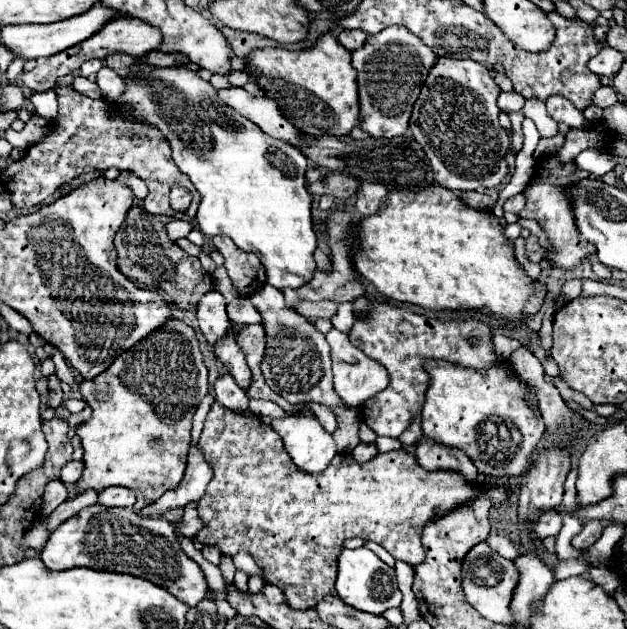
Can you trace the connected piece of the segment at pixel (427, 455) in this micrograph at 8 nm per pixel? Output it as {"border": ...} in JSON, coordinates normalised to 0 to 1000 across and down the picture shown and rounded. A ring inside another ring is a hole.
{"border":[[[673,692],[670,704],[663,704],[663,730],[676,746],[730,749],[746,765],[753,765],[753,768],[762,765],[762,749],[756,742],[756,736],[746,730],[746,723],[740,723],[740,717],[734,717],[727,711],[708,711],[708,707],[683,698],[679,692]]]}

